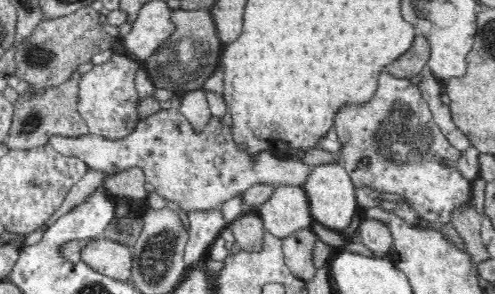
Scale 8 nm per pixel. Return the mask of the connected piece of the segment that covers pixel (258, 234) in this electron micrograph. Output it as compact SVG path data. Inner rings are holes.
M252 209L230 222L227 227L232 231L236 244L241 245L244 249L261 249L265 227L259 214Z

